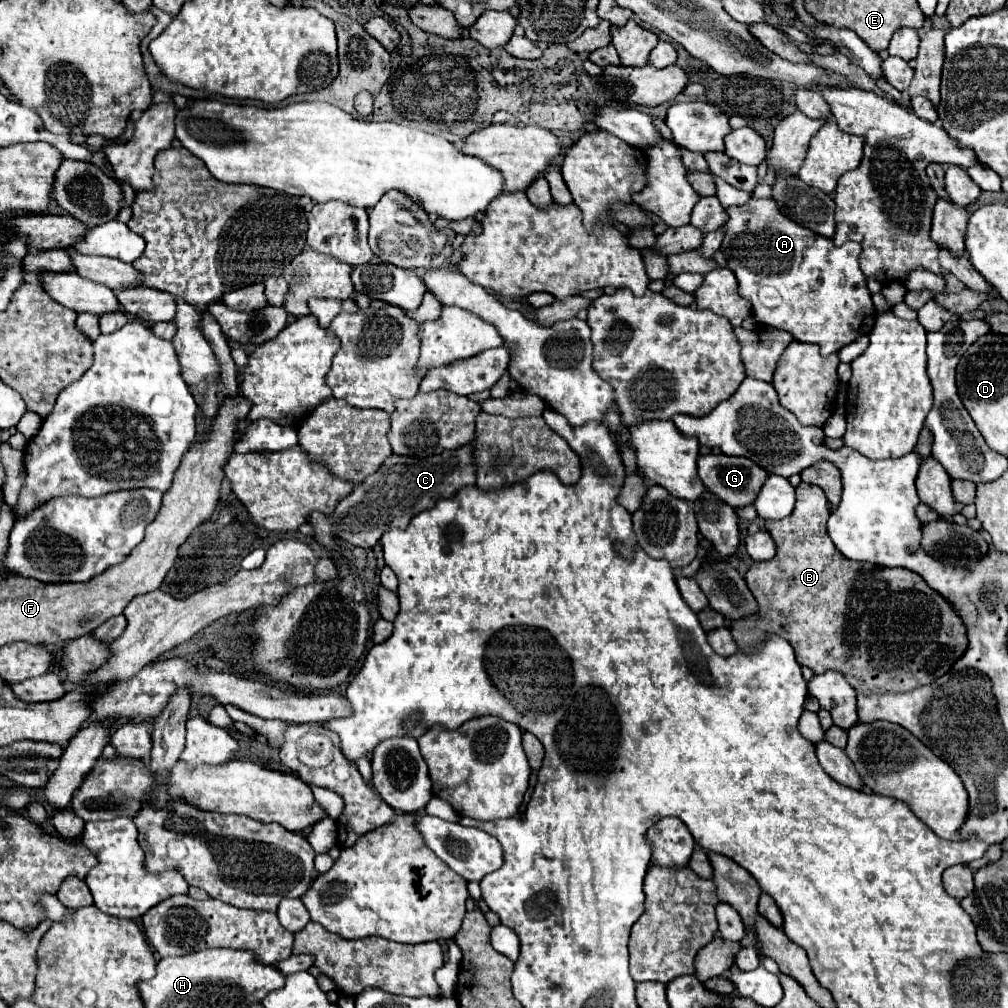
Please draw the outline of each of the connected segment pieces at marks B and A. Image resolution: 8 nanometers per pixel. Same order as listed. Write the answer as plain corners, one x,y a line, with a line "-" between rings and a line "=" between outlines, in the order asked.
818,461
814,463
814,467
804,469
800,477
806,483
800,483
796,487
796,507
792,515
780,521
766,521
766,531
772,535
776,543
776,557
764,563
754,563
744,577
760,609
756,615
728,623
734,641
738,643
738,647
746,651
748,645
754,645
758,641
758,635
776,633
786,641
790,641
800,665
810,667
814,673
836,669
844,673
846,681
856,691
862,693
864,691
900,693
934,683
968,649
968,633
966,633
966,625
960,621
960,615
938,591
928,587
918,573
914,573
914,587
912,587
912,571
888,569
888,567
880,569
870,563
854,563
848,561
834,547
826,529
830,517
828,501
836,505
842,495
840,473
834,463
=
750,199
742,207
728,209
728,221
724,225
724,241
720,251
724,253
728,267
738,279
738,291
752,303
754,319
762,325
776,327
794,335
802,343
816,343
822,355
838,353
848,343
862,335
868,335
876,323
876,309
866,287
866,277
858,267
860,245
844,243
836,247
832,239
812,233
810,229
784,217
772,199

